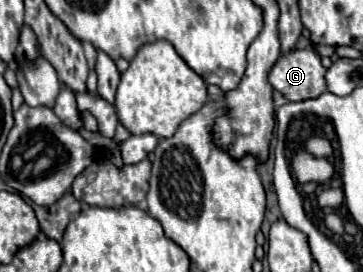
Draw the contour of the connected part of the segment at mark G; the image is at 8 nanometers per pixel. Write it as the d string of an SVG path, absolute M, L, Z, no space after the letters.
M294 49L282 55L272 67L268 81L288 101L316 99L326 91L326 67L312 49Z

